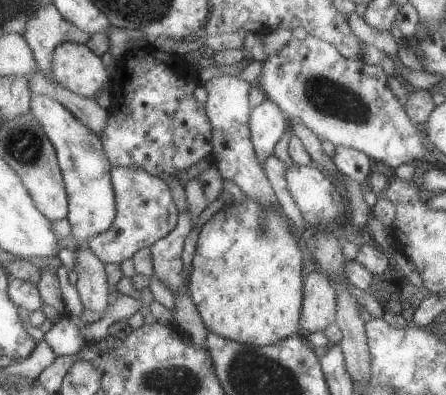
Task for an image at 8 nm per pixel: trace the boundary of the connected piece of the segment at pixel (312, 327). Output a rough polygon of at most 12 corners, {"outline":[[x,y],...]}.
{"outline":[[326,273],[306,277],[301,328],[337,322],[338,293]]}

